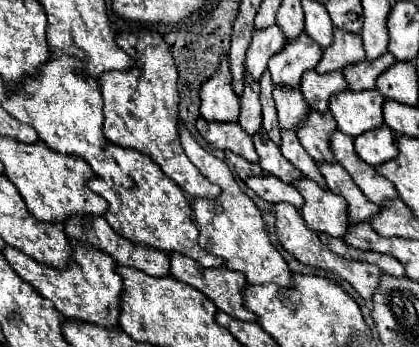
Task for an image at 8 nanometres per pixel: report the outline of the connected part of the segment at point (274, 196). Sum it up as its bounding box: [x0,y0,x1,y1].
[245,176,303,208]

